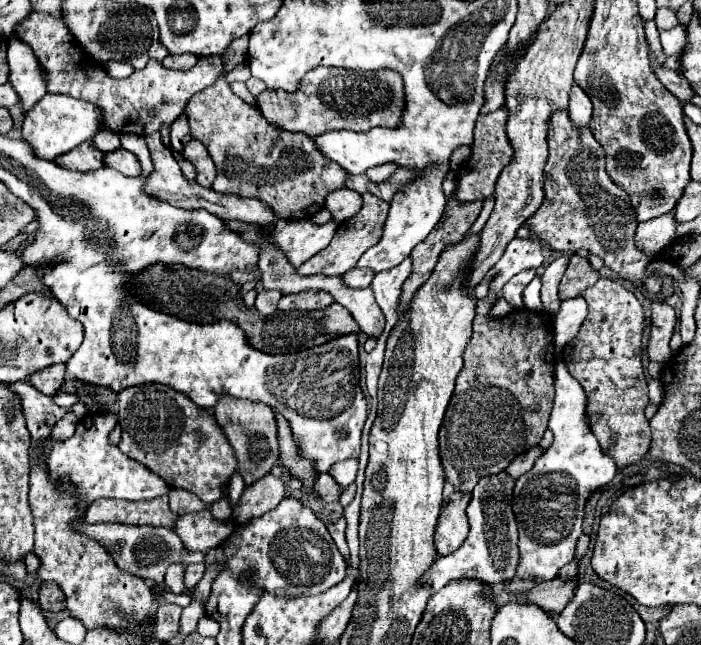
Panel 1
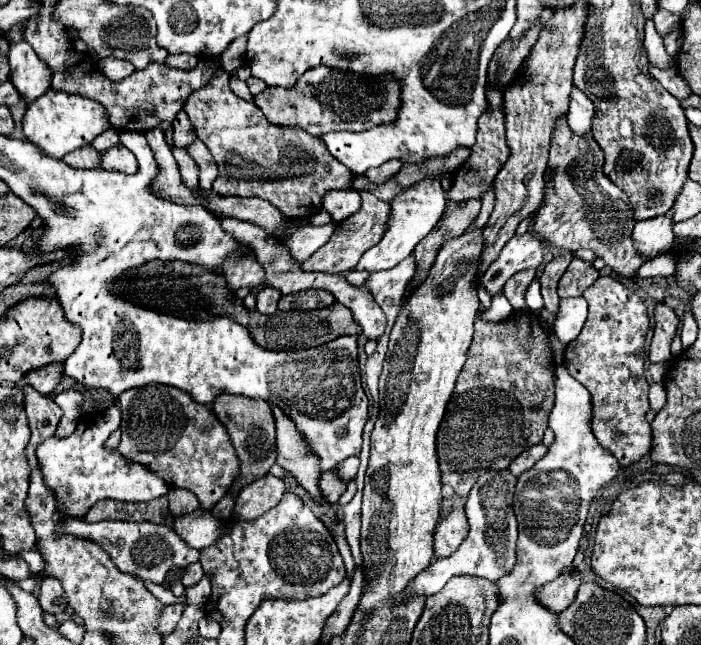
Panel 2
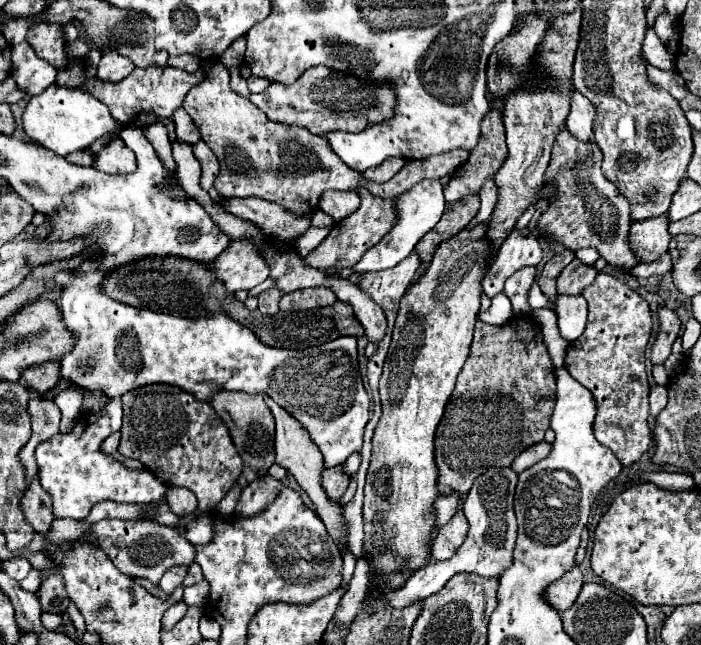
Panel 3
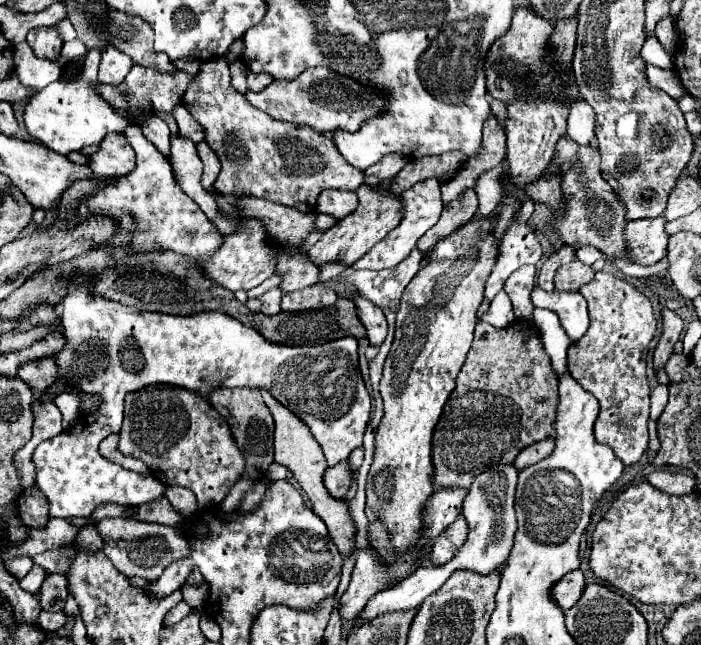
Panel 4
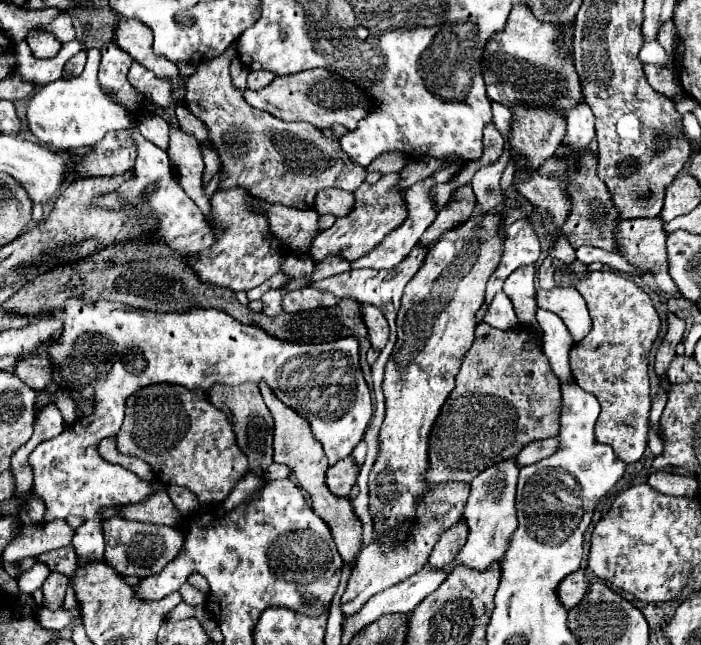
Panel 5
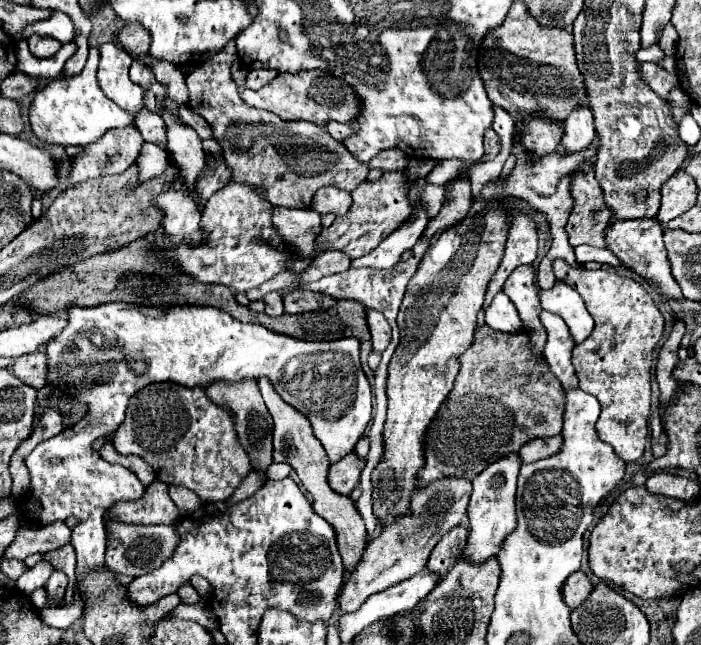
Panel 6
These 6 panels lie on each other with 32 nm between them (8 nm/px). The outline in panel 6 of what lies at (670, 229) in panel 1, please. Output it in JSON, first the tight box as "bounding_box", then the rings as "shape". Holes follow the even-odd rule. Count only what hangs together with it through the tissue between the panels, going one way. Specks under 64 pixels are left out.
{"bounding_box":[604,218,684,302],"shape":[[[640,218],[640,220],[612,220],[608,224],[608,228],[604,230],[604,240],[606,240],[606,248],[634,274],[652,280],[660,292],[676,302],[684,302],[684,296],[680,292],[680,286],[676,284],[676,280],[672,280],[672,272],[670,272],[670,262],[666,258],[666,248],[664,248],[664,240],[662,240],[662,226],[658,224],[658,220],[654,218]]]}

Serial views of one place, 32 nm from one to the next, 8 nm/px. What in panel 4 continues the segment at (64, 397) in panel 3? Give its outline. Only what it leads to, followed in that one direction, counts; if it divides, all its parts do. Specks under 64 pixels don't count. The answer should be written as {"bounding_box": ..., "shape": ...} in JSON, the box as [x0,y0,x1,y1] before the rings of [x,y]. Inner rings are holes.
{"bounding_box":[54,392,80,430],"shape":[[[62,392],[56,396],[54,400],[58,404],[58,410],[62,412],[62,428],[68,430],[76,424],[78,420],[78,406],[80,406],[80,398],[72,392]]]}

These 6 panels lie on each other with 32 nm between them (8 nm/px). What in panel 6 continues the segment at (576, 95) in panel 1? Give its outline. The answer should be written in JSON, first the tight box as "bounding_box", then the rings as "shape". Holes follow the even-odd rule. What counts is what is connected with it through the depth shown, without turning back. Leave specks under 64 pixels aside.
{"bounding_box":[562,108,596,154],"shape":[[[578,108],[564,122],[562,146],[564,146],[566,154],[574,154],[574,152],[584,150],[594,140],[594,136],[596,136],[596,130],[594,130],[594,120],[592,120],[590,108]]]}

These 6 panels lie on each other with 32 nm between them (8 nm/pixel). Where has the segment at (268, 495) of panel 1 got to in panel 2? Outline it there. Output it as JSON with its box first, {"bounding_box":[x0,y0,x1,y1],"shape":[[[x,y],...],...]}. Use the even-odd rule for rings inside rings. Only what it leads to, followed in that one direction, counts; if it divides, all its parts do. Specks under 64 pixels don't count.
{"bounding_box":[234,474,286,520],"shape":[[[272,474],[260,478],[252,484],[246,484],[236,498],[236,506],[234,506],[236,518],[240,518],[240,520],[258,518],[262,512],[270,510],[278,498],[282,498],[284,488],[286,488],[284,480],[274,478]]]}

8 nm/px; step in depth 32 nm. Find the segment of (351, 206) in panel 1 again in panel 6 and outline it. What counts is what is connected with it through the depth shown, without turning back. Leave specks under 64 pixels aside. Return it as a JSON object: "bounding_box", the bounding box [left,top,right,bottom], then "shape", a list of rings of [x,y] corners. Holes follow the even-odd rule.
{"bounding_box":[312,188,352,216],"shape":[[[320,188],[316,192],[316,196],[312,198],[312,210],[316,210],[318,214],[336,214],[336,216],[344,216],[348,212],[352,204],[352,196],[350,192],[338,190],[338,188]]]}

